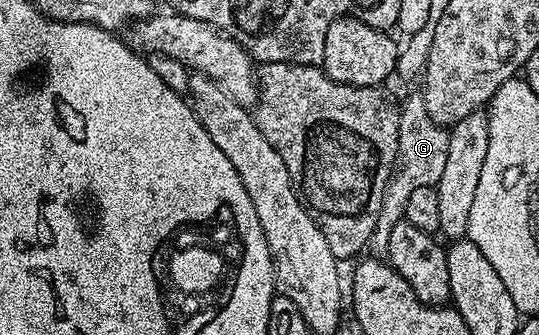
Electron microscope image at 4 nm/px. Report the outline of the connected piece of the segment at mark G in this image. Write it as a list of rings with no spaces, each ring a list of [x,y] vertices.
[[[415,91],[415,94],[407,102],[402,102],[399,110],[399,155],[391,179],[387,182],[381,211],[377,215],[377,227],[373,227],[369,246],[372,254],[386,254],[389,231],[393,231],[393,227],[398,221],[404,220],[403,212],[405,203],[409,203],[409,194],[417,187],[435,186],[441,179],[448,156],[448,130],[442,125],[433,123],[433,119],[429,119],[429,111],[425,111],[425,99],[422,92]]]

